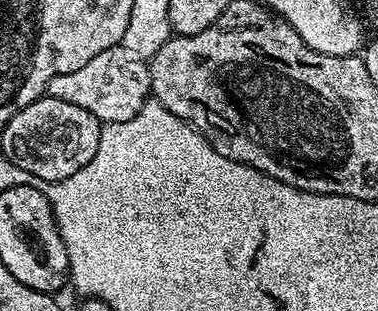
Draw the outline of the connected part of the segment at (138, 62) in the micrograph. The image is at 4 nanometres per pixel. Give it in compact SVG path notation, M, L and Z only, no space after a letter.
M121 45L112 49L104 49L104 53L96 53L88 65L80 65L72 73L60 73L52 77L46 86L46 95L51 99L68 101L72 105L80 105L80 109L88 109L98 122L133 123L151 98L150 68L147 60L140 55L128 53Z

